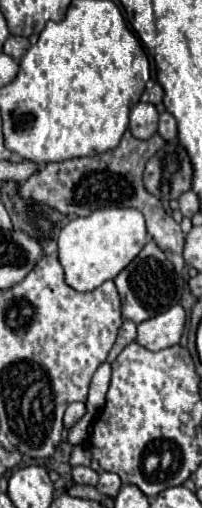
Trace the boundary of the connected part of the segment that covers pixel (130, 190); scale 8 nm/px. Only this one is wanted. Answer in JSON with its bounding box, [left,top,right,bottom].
[17,131,185,273]

